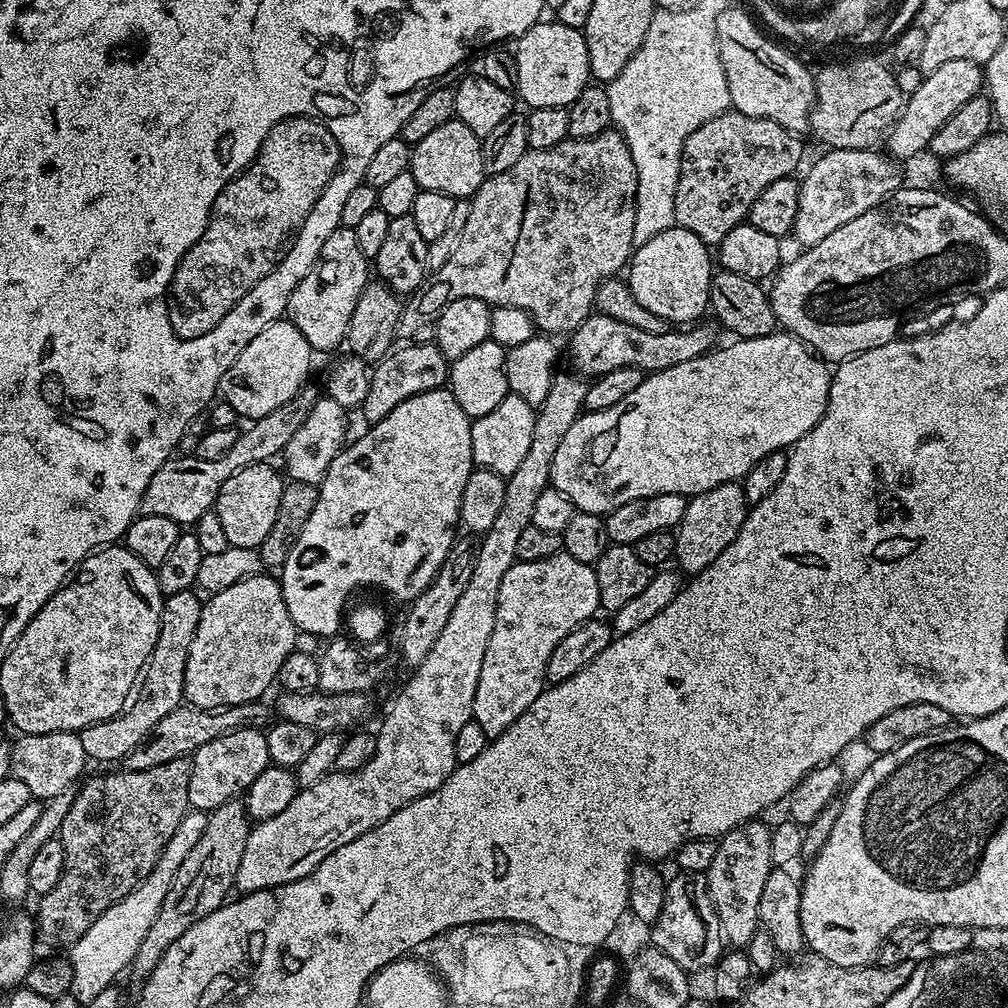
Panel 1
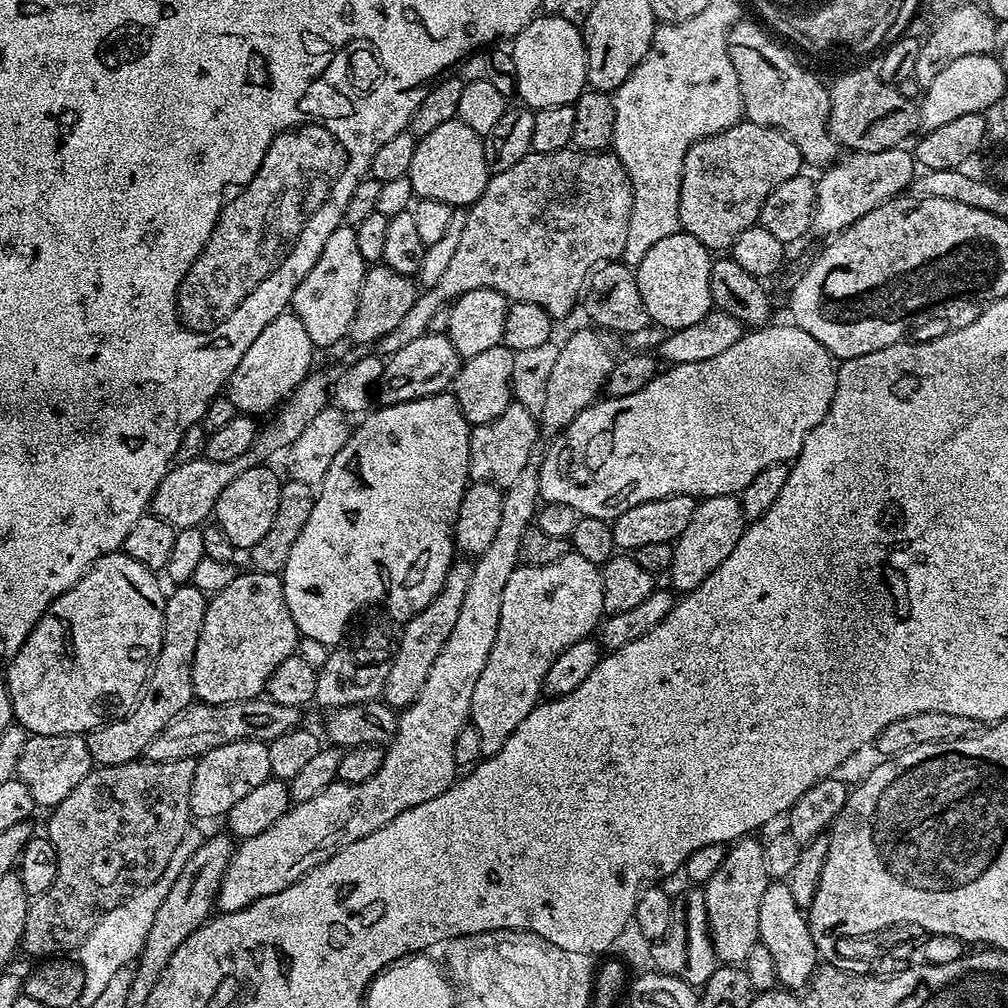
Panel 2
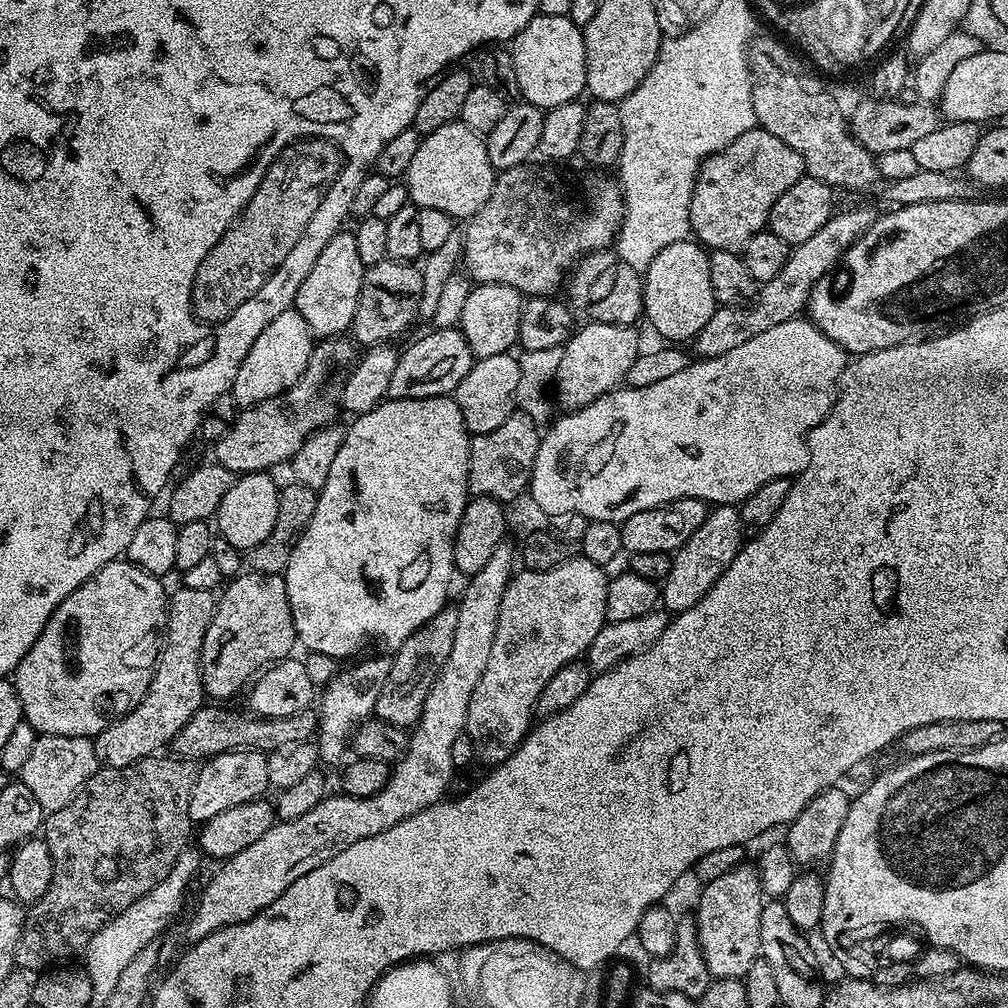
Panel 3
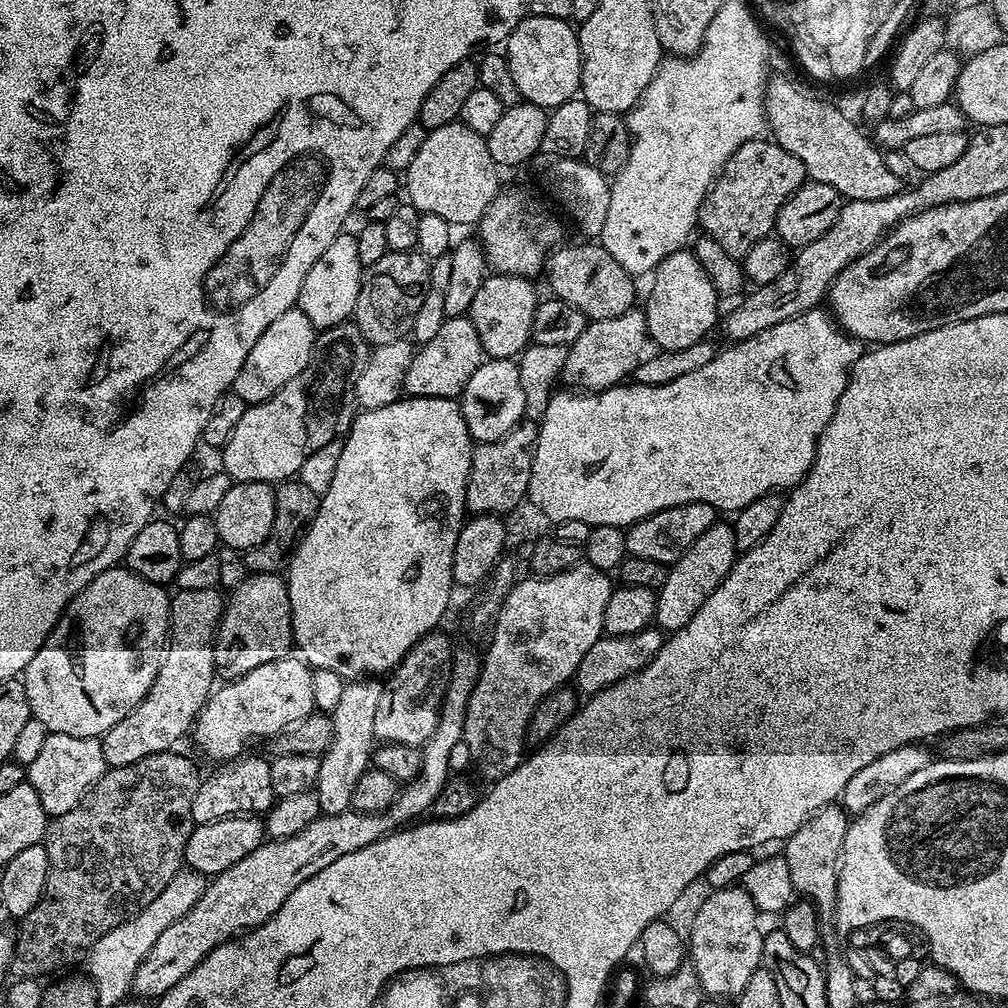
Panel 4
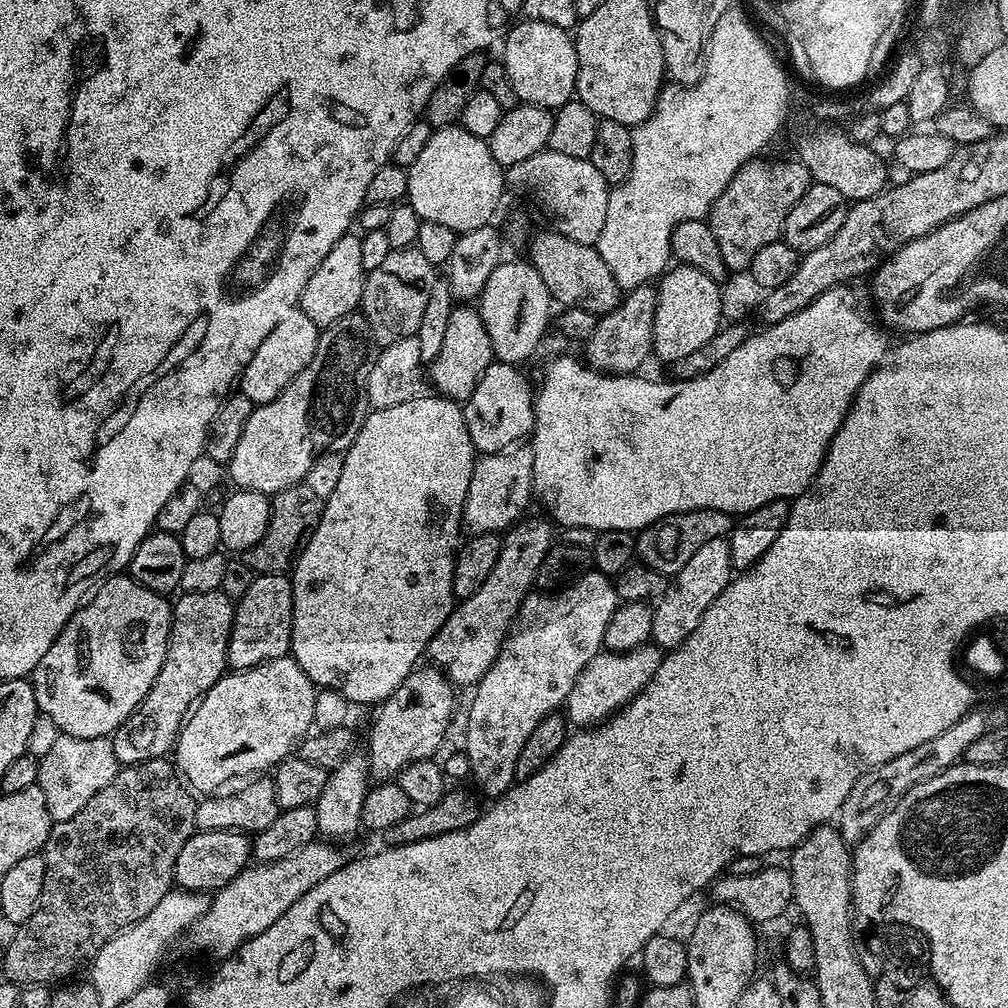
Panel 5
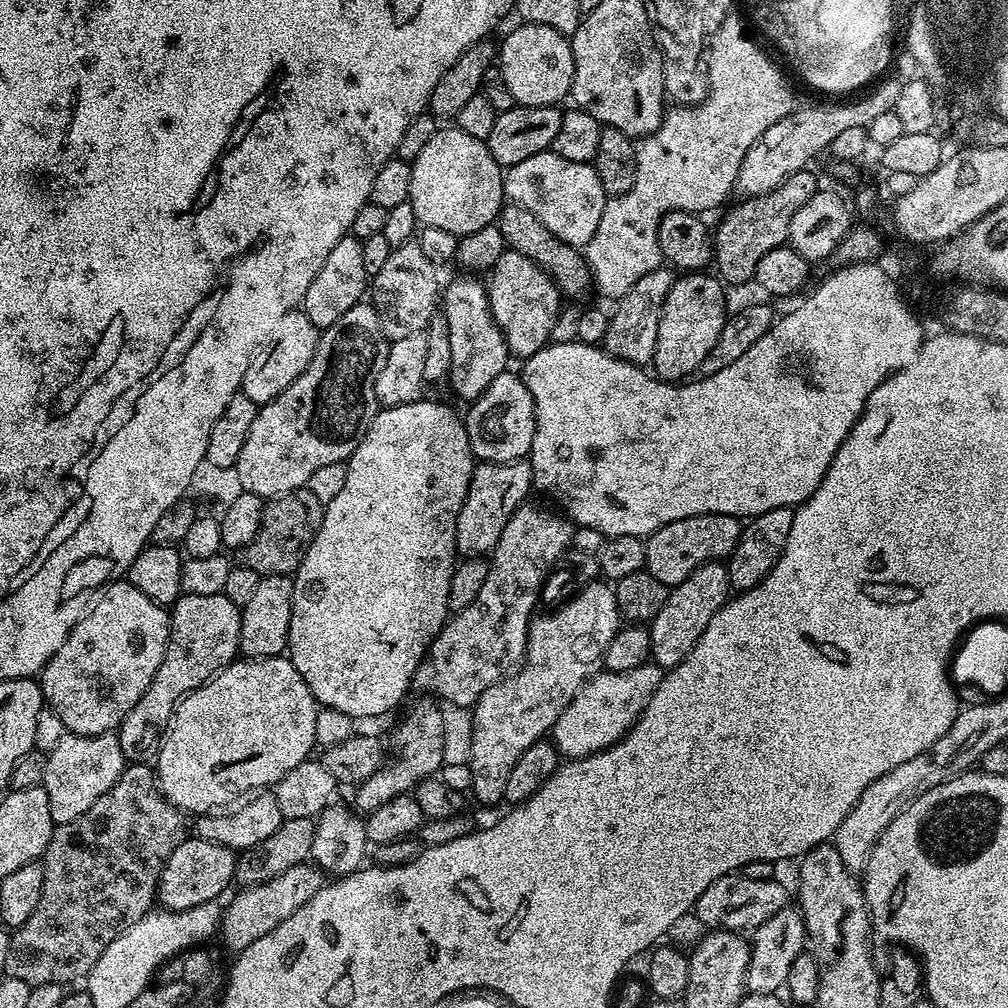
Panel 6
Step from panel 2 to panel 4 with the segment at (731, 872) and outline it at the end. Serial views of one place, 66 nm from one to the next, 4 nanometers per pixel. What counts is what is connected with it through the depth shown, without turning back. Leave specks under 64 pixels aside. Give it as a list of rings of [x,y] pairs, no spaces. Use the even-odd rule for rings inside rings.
[[[731,886],[717,888],[708,892],[709,896],[696,908],[692,916],[692,929],[686,932],[686,956],[690,966],[698,974],[698,982],[702,986],[705,997],[708,998],[736,998],[746,986],[750,976],[762,967],[764,955],[764,932],[756,919],[758,913],[756,903],[750,898],[750,894],[743,887]]]

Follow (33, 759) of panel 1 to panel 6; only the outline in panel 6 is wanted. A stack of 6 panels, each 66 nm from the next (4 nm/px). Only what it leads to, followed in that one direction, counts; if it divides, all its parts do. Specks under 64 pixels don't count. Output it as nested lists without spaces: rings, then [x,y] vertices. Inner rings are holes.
[[[103,732],[97,736],[74,736],[66,734],[54,750],[47,753],[46,774],[44,775],[43,788],[46,798],[50,802],[50,818],[53,825],[74,822],[102,794],[106,794],[118,782],[124,772],[126,761],[122,754],[119,735],[112,732]]]

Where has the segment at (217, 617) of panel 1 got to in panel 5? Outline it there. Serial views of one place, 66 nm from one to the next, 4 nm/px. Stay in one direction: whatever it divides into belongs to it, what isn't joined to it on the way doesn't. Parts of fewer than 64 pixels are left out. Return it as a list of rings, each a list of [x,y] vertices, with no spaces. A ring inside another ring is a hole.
[[[257,575],[250,582],[250,590],[235,601],[236,613],[230,630],[228,663],[233,669],[253,668],[263,660],[273,660],[289,655],[292,646],[292,615],[294,594],[287,575]]]

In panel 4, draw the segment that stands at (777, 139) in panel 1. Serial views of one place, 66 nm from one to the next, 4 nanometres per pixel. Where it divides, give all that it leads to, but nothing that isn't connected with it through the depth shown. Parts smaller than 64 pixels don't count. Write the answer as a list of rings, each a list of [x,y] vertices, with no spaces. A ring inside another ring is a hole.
[[[757,138],[738,146],[713,182],[700,207],[699,227],[726,254],[742,258],[762,238],[773,235],[778,210],[806,182],[803,162],[772,138]]]

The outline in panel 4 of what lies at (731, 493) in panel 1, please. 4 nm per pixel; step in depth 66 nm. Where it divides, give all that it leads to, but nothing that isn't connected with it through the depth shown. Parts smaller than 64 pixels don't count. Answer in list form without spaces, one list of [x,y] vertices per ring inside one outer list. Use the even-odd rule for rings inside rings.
[[[717,522],[706,530],[706,534],[698,534],[694,538],[694,546],[682,554],[676,563],[668,568],[668,577],[664,585],[656,592],[656,618],[655,623],[665,633],[671,634],[682,630],[694,614],[698,614],[698,606],[718,590],[718,586],[730,574],[736,564],[736,539],[731,523]]]

